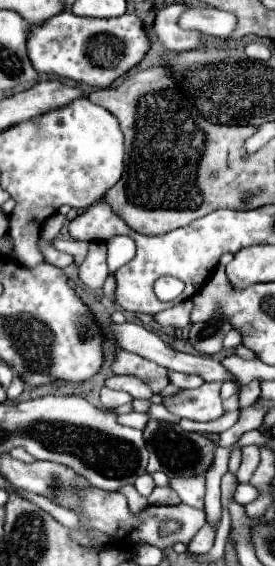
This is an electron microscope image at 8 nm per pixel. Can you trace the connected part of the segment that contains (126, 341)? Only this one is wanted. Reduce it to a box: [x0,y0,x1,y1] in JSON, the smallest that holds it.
[111,322,235,382]

